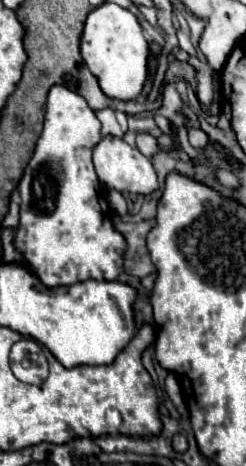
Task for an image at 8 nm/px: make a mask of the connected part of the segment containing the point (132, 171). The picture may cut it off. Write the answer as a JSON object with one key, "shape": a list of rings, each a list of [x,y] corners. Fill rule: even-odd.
{"shape":[[[104,136],[94,148],[92,148],[92,162],[96,168],[96,174],[100,182],[106,188],[114,188],[120,192],[132,192],[132,194],[150,194],[152,190],[158,188],[156,172],[150,164],[150,160],[138,152],[138,148],[128,146],[122,138],[114,136]]]}

